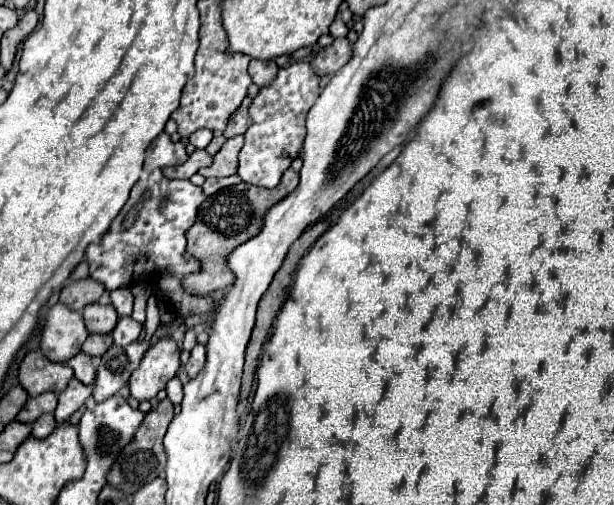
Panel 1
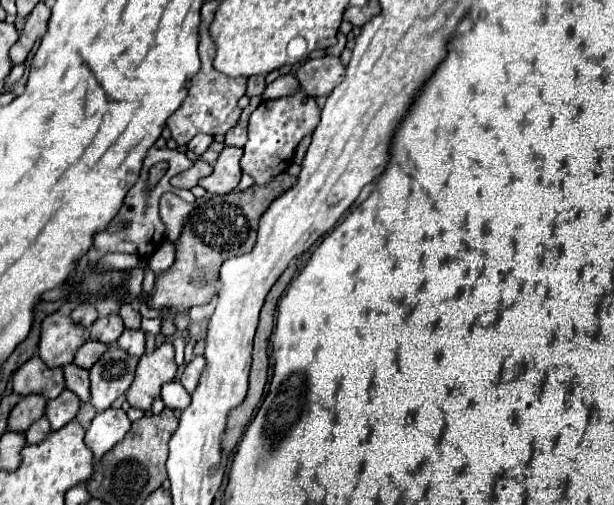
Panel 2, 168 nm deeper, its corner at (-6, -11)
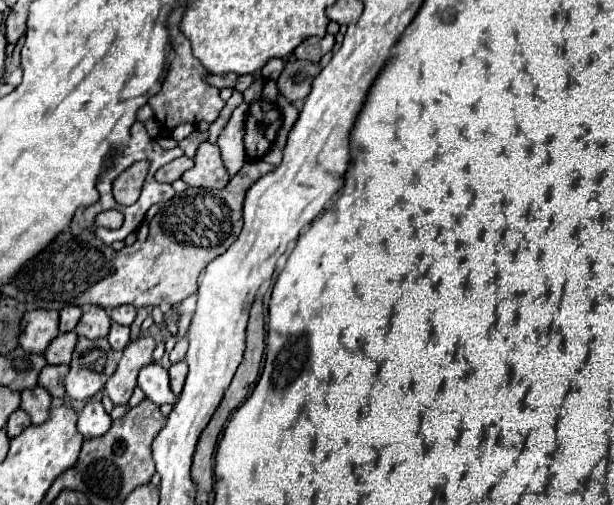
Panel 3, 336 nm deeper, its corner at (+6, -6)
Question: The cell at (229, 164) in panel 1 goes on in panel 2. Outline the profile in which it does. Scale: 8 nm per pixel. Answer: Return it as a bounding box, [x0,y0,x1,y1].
[200,147,244,195]

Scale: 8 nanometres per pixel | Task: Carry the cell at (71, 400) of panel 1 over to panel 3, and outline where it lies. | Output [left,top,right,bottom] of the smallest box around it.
[20,386,52,424]

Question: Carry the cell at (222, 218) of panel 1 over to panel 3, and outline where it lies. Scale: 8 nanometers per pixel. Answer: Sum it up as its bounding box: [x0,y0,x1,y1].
[12,160,274,310]

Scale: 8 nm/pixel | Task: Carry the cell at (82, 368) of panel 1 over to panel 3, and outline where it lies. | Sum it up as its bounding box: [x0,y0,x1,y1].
[38,366,68,398]

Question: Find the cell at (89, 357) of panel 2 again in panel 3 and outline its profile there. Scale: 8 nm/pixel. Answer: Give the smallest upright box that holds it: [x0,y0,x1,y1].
[44,332,76,364]

